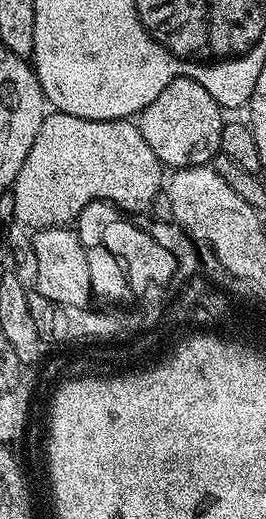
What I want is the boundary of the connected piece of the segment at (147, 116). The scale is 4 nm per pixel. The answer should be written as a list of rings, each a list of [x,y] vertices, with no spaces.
[[[176,77],[167,83],[167,87],[163,87],[159,96],[147,103],[139,115],[143,139],[147,139],[165,167],[204,166],[212,162],[213,157],[221,152],[222,124],[223,110],[211,91],[190,77]]]

